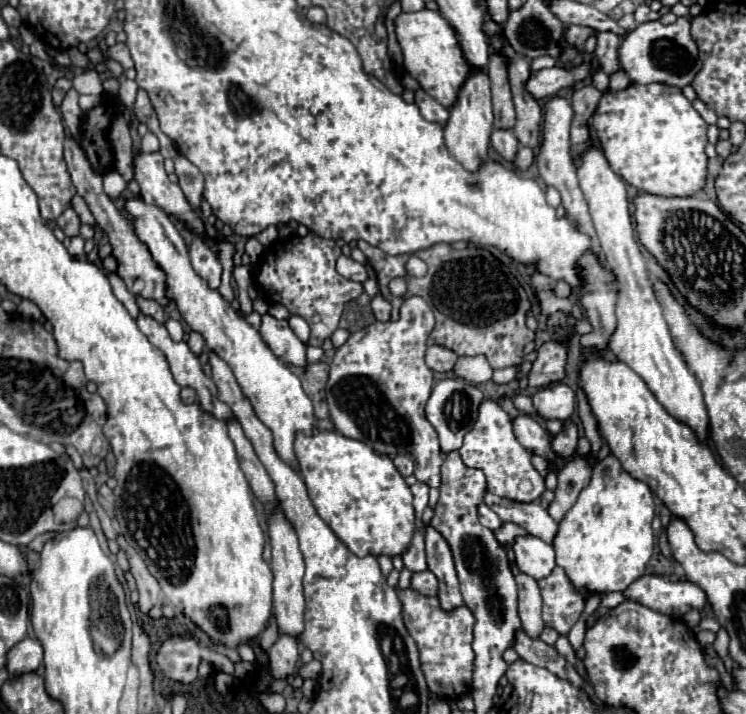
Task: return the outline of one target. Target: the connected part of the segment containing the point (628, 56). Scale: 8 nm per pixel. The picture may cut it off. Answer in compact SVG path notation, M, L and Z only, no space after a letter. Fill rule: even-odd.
M679 17L671 25L663 25L659 21L641 23L629 35L623 37L619 47L619 61L623 71L629 75L633 83L667 83L673 87L685 87L693 81L697 71L701 69L699 51L689 33L689 19Z

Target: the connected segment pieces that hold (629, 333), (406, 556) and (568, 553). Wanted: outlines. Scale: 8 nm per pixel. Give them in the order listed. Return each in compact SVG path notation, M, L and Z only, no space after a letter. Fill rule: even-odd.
M589 145L587 153L583 155L581 165L577 167L577 177L581 191L587 199L591 219L605 253L607 265L615 277L617 285L617 329L611 335L609 349L613 355L627 363L655 393L655 397L663 403L663 407L677 417L679 421L687 423L695 429L701 441L707 439L707 407L703 401L703 393L699 387L697 377L689 371L671 331L663 317L663 309L655 297L653 283L649 279L643 255L639 251L639 243L633 233L631 215L629 215L629 197L625 191L625 183L619 175L613 173L605 155Z
M417 531L413 537L413 543L407 553L403 553L403 563L411 573L421 573L427 571L427 561L425 561L425 541L423 535Z
M607 455L603 461L597 461L591 483L559 523L559 533L553 543L557 565L565 569L579 589L591 593L625 591L645 573L653 555L653 517L655 501L649 485L623 471L617 457Z

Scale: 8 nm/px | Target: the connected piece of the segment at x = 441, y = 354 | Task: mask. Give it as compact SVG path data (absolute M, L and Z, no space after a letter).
M431 345L427 349L425 361L433 371L451 371L457 361L457 353L449 351L447 347L441 347L441 345Z

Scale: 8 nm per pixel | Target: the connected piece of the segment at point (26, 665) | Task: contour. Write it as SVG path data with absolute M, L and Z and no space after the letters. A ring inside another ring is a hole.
M25 637L25 639L21 639L21 643L17 643L9 649L5 669L9 671L11 677L17 677L17 675L35 671L41 665L41 661L43 661L41 643L37 639Z

